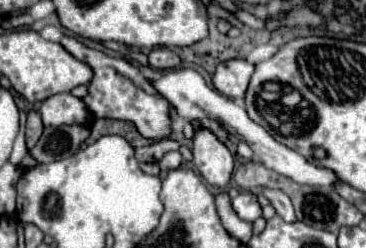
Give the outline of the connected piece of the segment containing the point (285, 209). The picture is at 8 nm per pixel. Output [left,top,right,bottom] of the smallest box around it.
[262,188,296,222]

